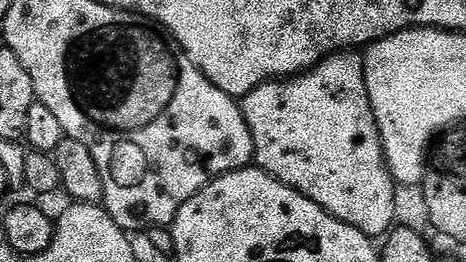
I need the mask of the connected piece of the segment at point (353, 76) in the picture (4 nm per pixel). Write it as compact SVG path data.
M356 52L329 54L304 73L283 80L263 82L243 95L240 111L244 113L250 136L254 140L255 165L272 178L294 188L302 196L314 200L342 224L358 228L367 238L380 240L393 229L396 218L396 190L398 183L388 170L384 159L384 145L380 139L378 120L370 108L370 92L366 92L364 60Z

